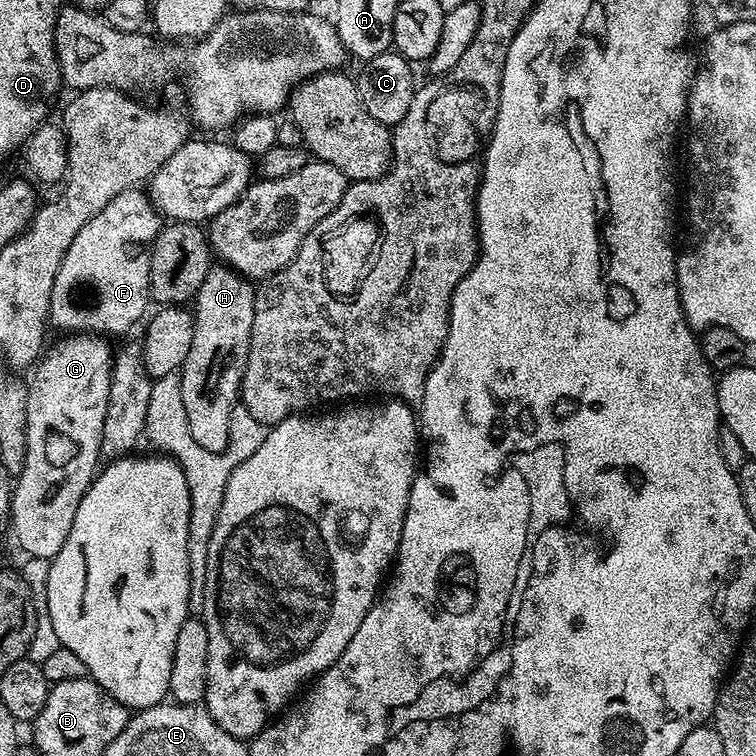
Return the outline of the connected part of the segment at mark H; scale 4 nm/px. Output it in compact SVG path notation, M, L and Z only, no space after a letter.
M219 262L208 269L206 278L202 278L202 286L198 286L194 297L194 342L190 342L190 354L186 354L186 362L178 370L182 406L186 410L186 422L190 426L190 434L202 450L222 452L230 438L230 418L238 407L240 400L240 383L244 380L244 367L248 361L248 347L254 326L254 302L256 288L253 281Z

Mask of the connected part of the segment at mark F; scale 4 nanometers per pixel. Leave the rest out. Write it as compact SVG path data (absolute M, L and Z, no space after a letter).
M134 187L118 194L118 198L110 198L110 202L106 202L106 206L102 206L102 210L98 210L82 230L78 230L74 242L70 242L70 250L66 250L62 258L62 266L58 266L54 290L50 290L48 318L51 327L61 328L59 331L64 334L103 334L113 338L130 331L140 319L143 321L150 305L150 258L142 253L151 245L161 227L162 217L152 205L152 197L147 191Z

